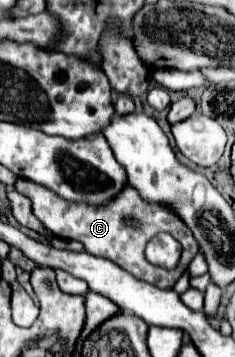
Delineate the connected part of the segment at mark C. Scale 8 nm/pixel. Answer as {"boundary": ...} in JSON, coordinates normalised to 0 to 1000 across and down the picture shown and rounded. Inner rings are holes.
{"boundary":[[[102,499],[68,504],[68,532],[136,560],[145,599],[230,661],[255,661],[281,672],[340,672],[357,683],[366,706],[460,723],[485,739],[502,739],[519,756],[553,762],[562,773],[621,779],[630,796],[655,796],[672,807],[732,807],[749,796],[749,784],[766,779],[766,768],[800,751],[809,728],[843,706],[843,678],[834,678],[834,667],[817,667],[817,650],[800,644],[800,633],[783,633],[783,616],[766,605],[749,605],[740,588],[715,588],[715,577],[681,577],[681,566],[613,566],[596,555],[596,543],[579,543],[579,532],[562,532],[553,515],[528,527],[519,543],[494,543],[494,555],[477,555],[477,566],[460,566],[460,577],[357,577],[340,566],[272,566],[272,555],[238,555],[238,543],[221,543],[221,532],[204,532],[196,521],[119,510]],[[536,605],[587,611],[604,622],[604,639],[596,644],[536,639],[519,622]],[[681,650],[732,655],[774,683],[774,723],[766,723],[766,739],[749,756],[664,751],[613,717],[621,683]]]}

